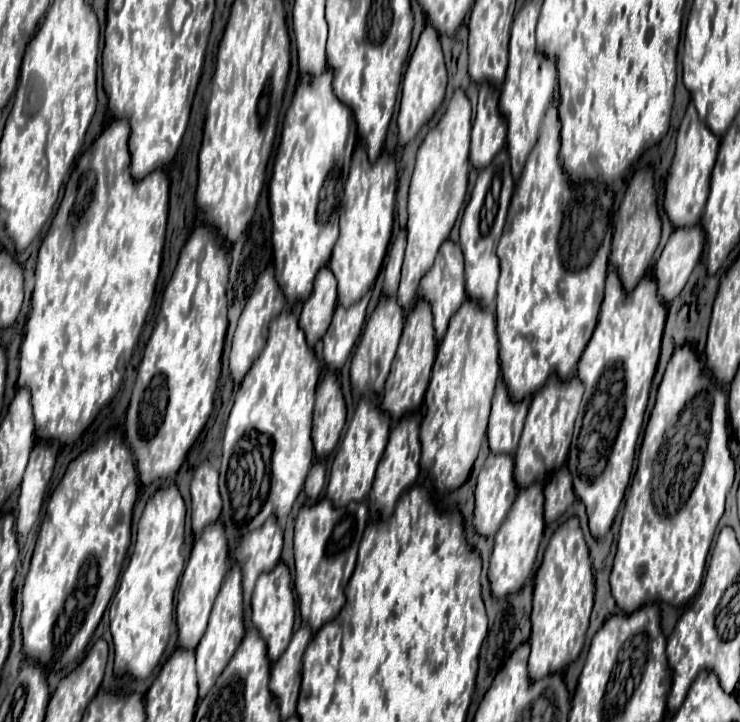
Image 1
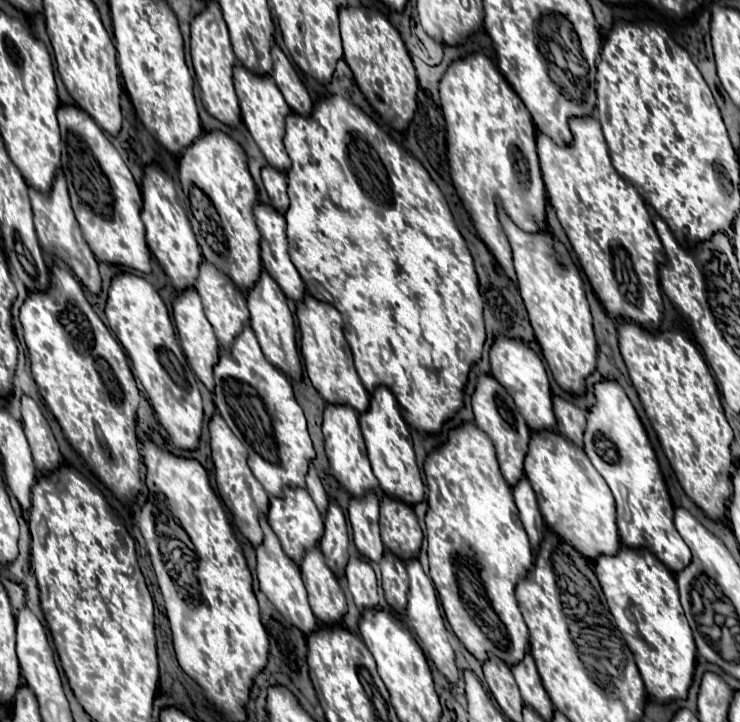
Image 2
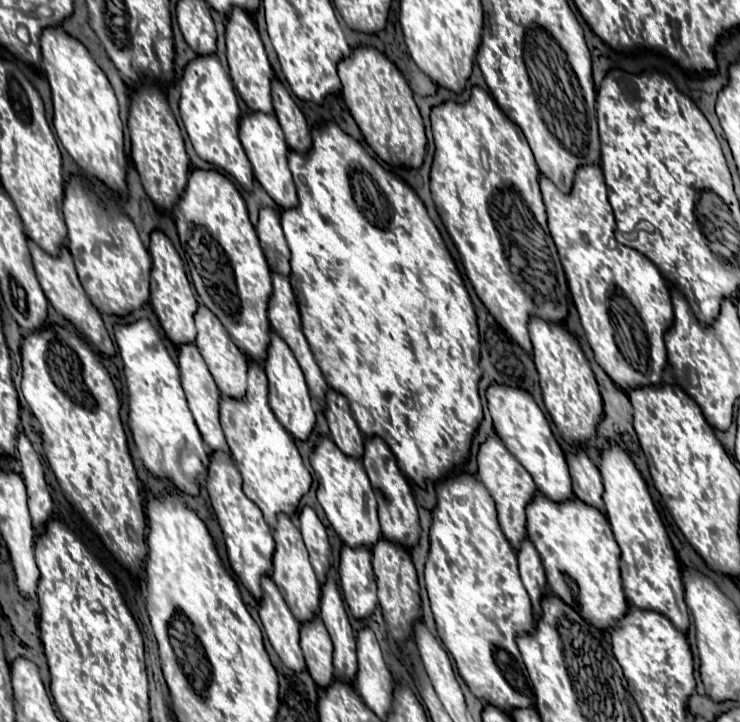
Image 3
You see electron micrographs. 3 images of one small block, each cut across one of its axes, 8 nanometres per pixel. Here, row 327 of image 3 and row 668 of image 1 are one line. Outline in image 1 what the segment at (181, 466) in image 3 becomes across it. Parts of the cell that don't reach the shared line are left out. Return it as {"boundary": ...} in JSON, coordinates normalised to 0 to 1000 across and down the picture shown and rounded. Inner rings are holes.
{"boundary":[[[235,670],[224,679],[211,679],[195,701],[181,765],[146,839],[157,906],[154,928],[159,934],[173,931],[181,939],[197,939],[224,900],[235,845],[235,817],[249,789],[249,773],[243,765],[249,751],[249,720],[251,701]]]}

